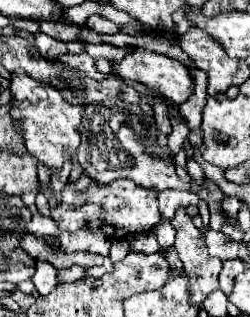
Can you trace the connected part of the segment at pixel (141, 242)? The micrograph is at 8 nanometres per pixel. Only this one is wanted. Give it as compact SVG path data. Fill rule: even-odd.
M134 235L134 237L128 239L128 243L130 243L130 247L134 251L142 251L142 253L156 253L156 251L160 251L160 245L158 245L156 237L138 237L138 235Z

